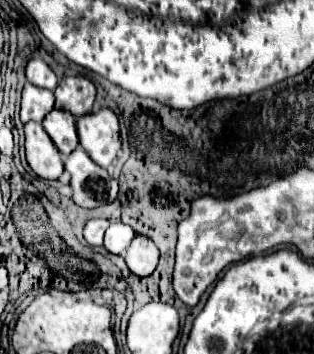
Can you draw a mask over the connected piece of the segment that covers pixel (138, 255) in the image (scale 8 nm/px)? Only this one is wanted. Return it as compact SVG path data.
M136 235L128 247L126 265L130 267L130 271L134 275L148 277L148 275L152 275L152 271L158 265L158 257L160 257L160 251L154 245L154 241L144 235Z

